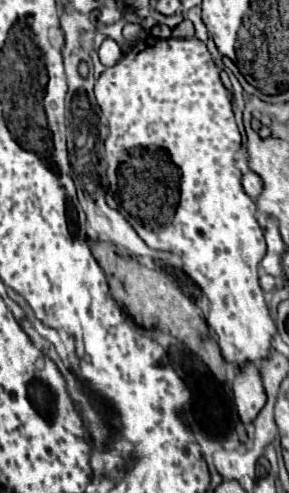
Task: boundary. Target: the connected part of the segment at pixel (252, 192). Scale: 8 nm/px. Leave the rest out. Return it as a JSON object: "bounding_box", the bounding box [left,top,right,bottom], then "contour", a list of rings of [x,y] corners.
{"bounding_box":[243,173,261,199],"contour":[[[245,173],[243,175],[243,189],[245,189],[245,193],[251,197],[251,199],[257,199],[257,195],[261,193],[261,179],[259,179],[259,175],[255,175],[255,173]]]}

